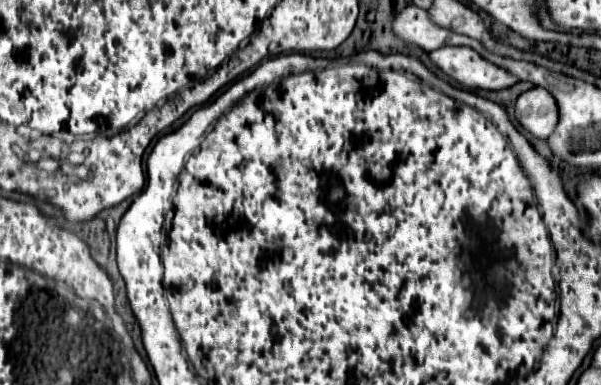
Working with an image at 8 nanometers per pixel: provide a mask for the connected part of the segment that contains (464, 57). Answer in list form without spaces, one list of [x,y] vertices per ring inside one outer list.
[[[441,47],[431,53],[431,61],[467,89],[507,89],[519,83],[517,75],[495,67],[471,47]]]

